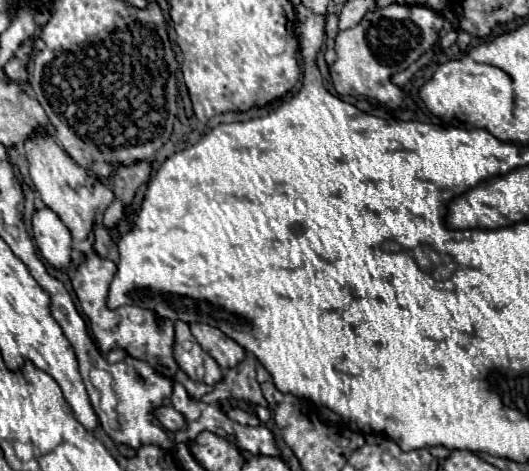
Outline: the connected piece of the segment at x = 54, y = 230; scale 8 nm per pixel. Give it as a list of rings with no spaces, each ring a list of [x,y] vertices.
[[[49,207],[33,213],[33,239],[47,263],[61,269],[71,263],[71,233]]]

